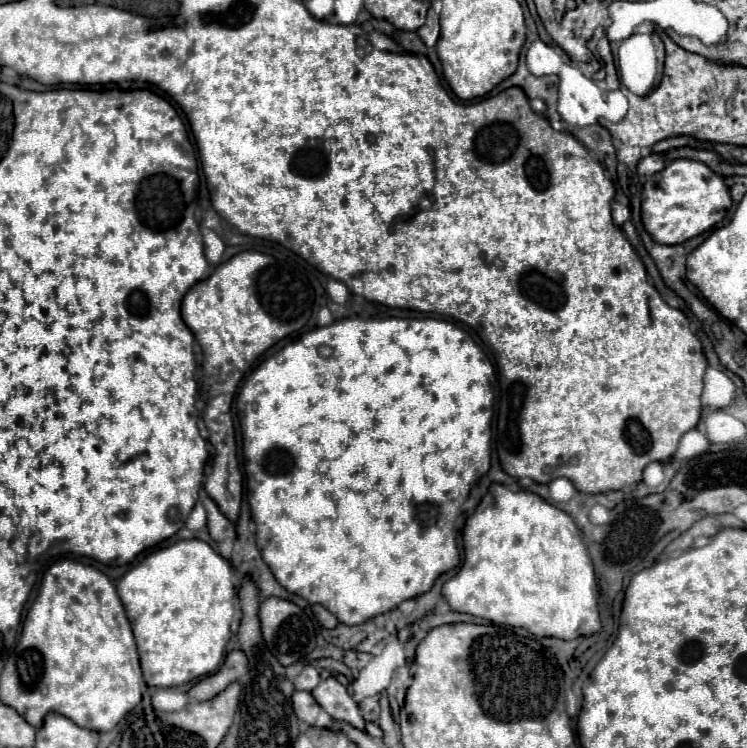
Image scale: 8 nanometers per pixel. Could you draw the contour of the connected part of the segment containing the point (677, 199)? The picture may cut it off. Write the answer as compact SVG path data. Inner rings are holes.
M678 159L644 183L642 223L656 243L676 245L720 223L730 203L730 191L724 185L724 179L718 177L708 165L690 159Z

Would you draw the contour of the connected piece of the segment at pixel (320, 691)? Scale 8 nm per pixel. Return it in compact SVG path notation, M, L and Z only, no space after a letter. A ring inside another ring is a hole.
M328 677L318 683L318 687L312 691L318 705L336 721L348 721L350 725L364 731L364 717L360 713L358 703L348 695L346 687L336 681L334 677Z

